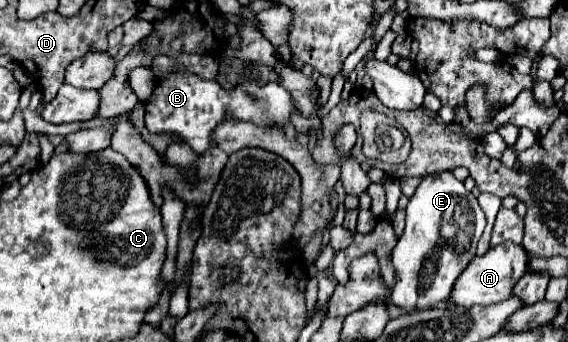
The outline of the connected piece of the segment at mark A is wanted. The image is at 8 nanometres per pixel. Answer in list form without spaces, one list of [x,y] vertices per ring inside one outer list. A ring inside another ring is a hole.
[[[508,240],[508,242],[504,242],[496,248],[490,248],[484,256],[476,256],[468,264],[468,268],[460,274],[460,278],[454,284],[450,304],[470,308],[474,304],[488,306],[488,304],[494,304],[494,302],[508,300],[514,294],[512,288],[516,286],[516,280],[520,280],[526,272],[528,272],[528,252],[526,252],[526,248],[522,244],[512,244]]]

